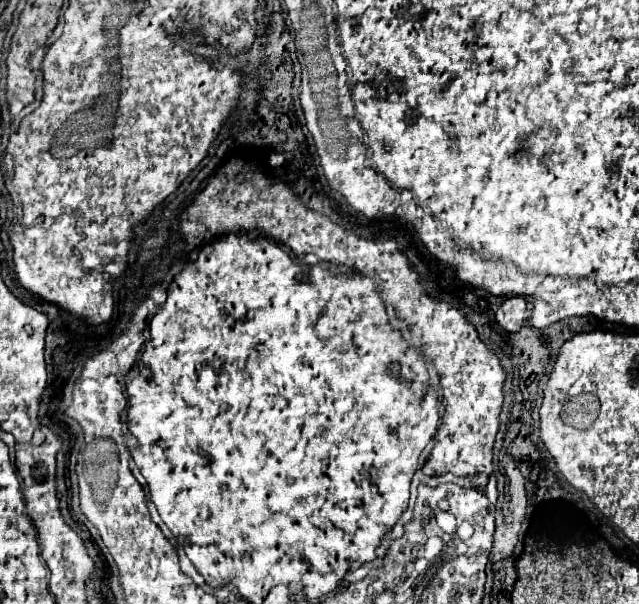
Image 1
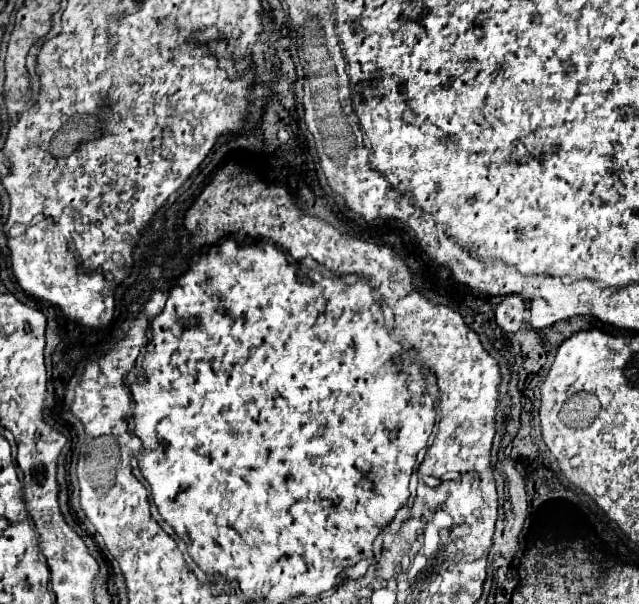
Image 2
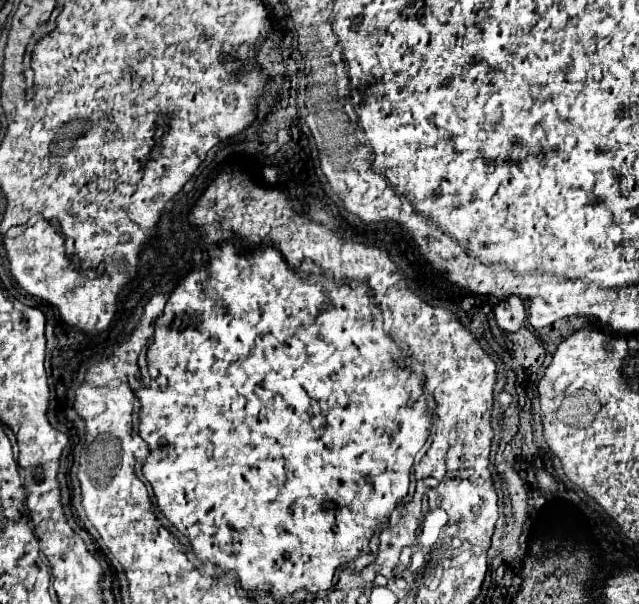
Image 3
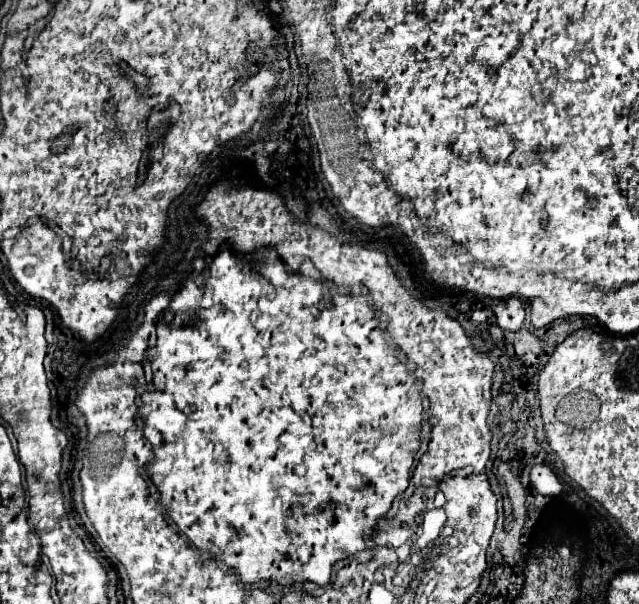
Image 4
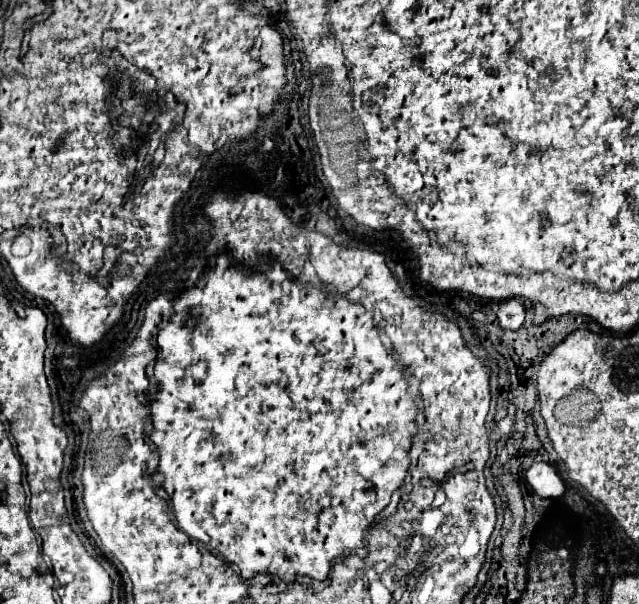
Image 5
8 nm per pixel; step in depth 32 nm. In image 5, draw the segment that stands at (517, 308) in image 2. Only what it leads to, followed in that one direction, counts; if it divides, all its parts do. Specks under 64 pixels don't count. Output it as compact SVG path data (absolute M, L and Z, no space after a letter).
M512 298L508 302L498 302L496 316L502 330L518 330L524 324L524 306L520 300Z

